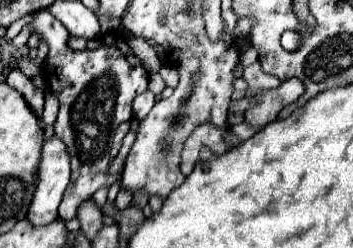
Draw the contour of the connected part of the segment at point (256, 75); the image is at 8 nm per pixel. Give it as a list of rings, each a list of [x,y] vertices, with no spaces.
[[[253,62],[251,66],[245,68],[243,80],[249,84],[249,90],[273,90],[281,84],[281,80],[277,80],[275,76],[265,74],[259,62]]]

